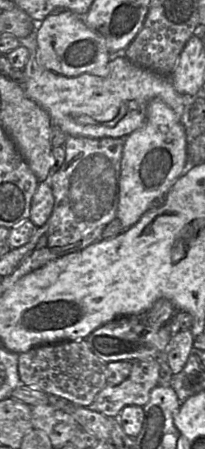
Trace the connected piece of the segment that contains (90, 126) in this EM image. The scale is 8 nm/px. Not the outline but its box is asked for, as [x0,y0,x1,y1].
[24,30,189,138]

